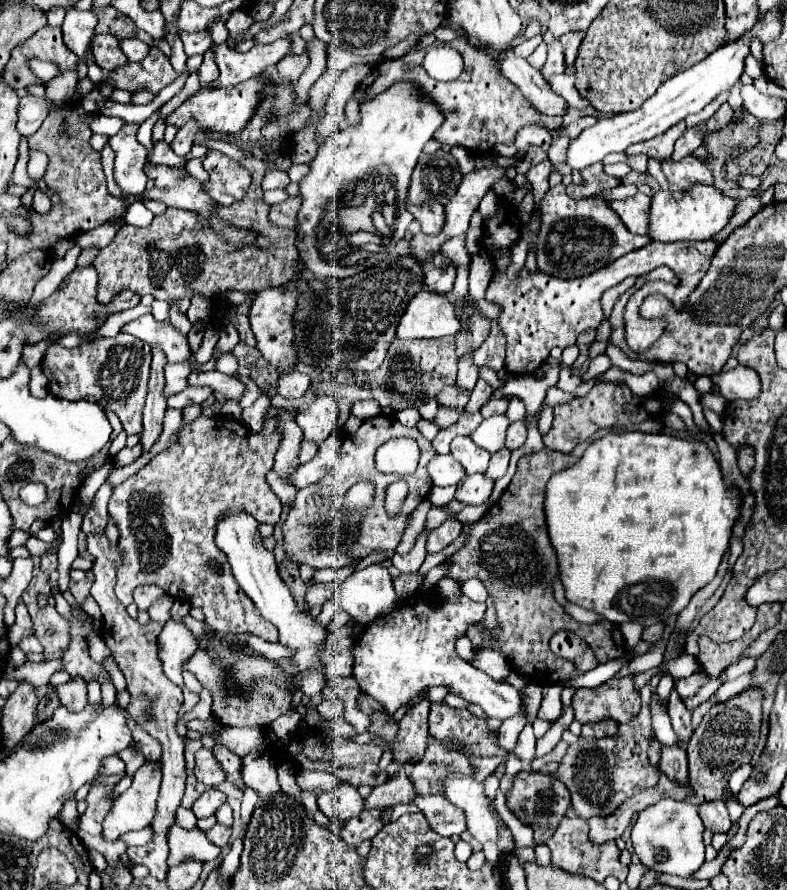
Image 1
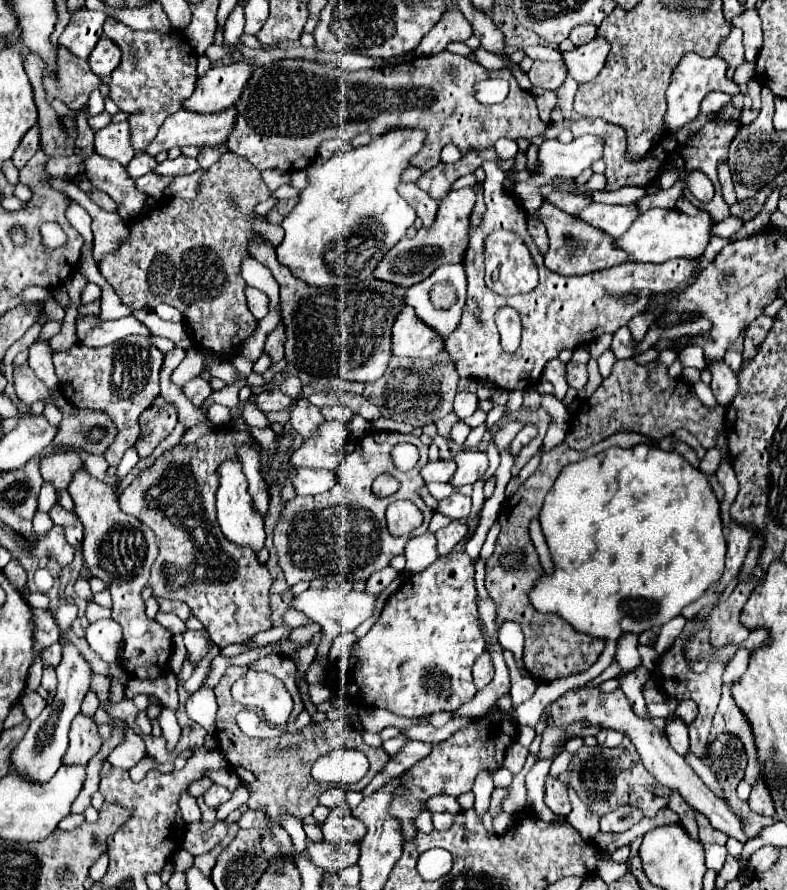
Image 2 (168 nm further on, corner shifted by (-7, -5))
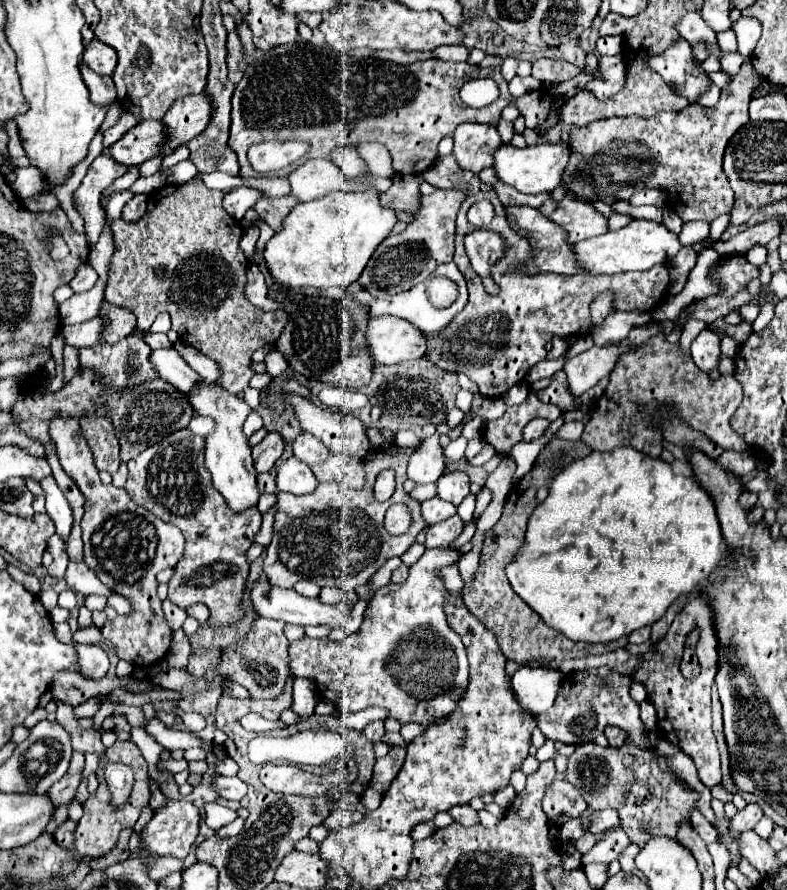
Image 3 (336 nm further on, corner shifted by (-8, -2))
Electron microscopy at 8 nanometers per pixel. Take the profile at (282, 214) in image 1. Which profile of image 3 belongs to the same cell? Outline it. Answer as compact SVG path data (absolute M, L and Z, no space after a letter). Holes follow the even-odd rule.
M287 194L287 196L281 196L281 198L263 196L253 208L273 230L281 230L283 220L287 218L287 214L293 210L295 204L297 204L297 198L293 194Z

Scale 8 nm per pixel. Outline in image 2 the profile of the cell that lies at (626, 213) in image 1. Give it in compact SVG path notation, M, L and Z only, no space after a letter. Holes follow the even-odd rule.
M592 203L592 205L588 205L588 209L574 213L574 217L588 221L588 225L618 239L632 225L632 221L638 217L638 209L636 209L636 203L632 203L632 205Z

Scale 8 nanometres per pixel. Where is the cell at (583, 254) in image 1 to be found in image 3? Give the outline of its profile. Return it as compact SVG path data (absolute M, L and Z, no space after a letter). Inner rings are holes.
M507 206L505 208L509 214L509 224L523 236L529 238L529 242L533 244L533 258L525 262L523 272L533 274L533 272L555 272L555 274L581 274L583 268L577 264L575 258L575 250L573 244L567 242L567 232L555 224L553 220L549 220L547 216L543 216L537 208L531 206Z

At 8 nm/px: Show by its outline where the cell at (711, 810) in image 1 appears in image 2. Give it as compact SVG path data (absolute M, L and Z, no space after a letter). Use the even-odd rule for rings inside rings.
M700 813L696 815L696 823L698 823L698 831L700 831L700 843L718 843L718 845L724 845L728 841L728 837L724 833L712 829L708 819L702 817Z

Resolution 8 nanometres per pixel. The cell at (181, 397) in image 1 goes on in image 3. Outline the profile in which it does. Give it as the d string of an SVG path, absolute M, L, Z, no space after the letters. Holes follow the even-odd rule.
M175 348L153 350L151 360L153 366L157 366L159 376L183 394L189 394L201 382L201 376L175 352Z

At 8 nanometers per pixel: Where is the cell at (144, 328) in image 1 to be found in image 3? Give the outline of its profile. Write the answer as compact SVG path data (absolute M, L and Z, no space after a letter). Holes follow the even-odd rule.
M99 316L85 320L81 324L69 324L63 326L63 336L65 342L75 346L75 348L85 348L85 346L95 346L97 342L103 340L103 332L105 332L105 324Z

